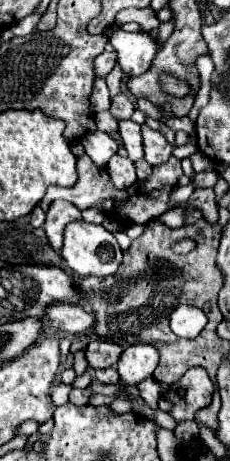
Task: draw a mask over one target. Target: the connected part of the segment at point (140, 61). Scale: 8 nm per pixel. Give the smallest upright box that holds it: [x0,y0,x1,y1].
[109,27,159,77]

